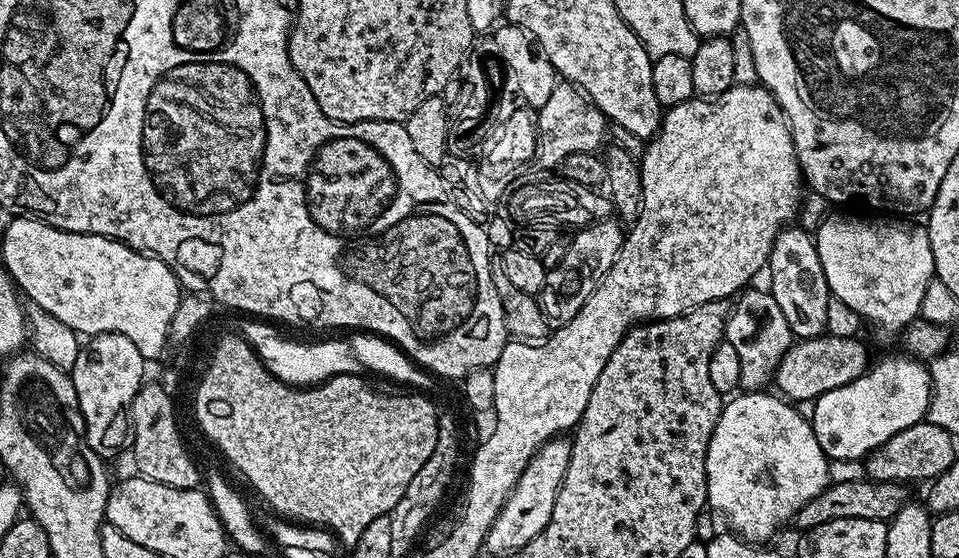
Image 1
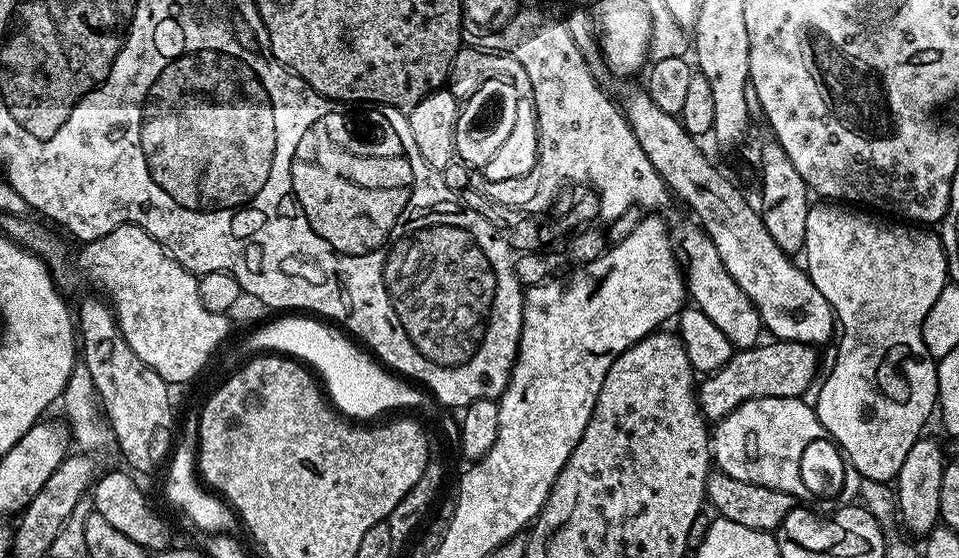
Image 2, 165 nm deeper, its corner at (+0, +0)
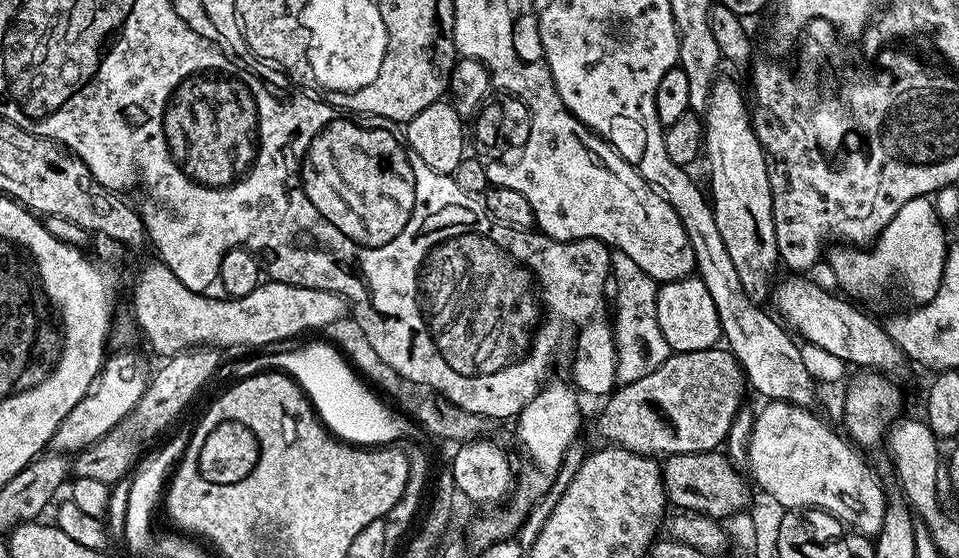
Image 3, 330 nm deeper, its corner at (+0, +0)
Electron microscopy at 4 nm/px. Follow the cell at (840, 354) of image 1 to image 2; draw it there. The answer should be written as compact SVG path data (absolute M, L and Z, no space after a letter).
M773 339L772 344L761 342L755 348L741 348L733 351L730 362L722 366L722 370L705 375L698 384L698 399L700 411L705 421L718 422L724 416L729 416L739 404L745 404L758 398L800 398L812 384L816 371L820 368L820 360L816 357L817 349L810 344L790 342L789 340Z

